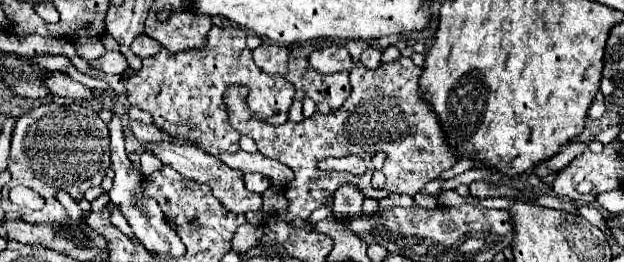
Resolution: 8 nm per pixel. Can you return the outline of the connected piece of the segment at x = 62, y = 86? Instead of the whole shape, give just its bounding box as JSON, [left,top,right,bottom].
[42,72,94,100]

